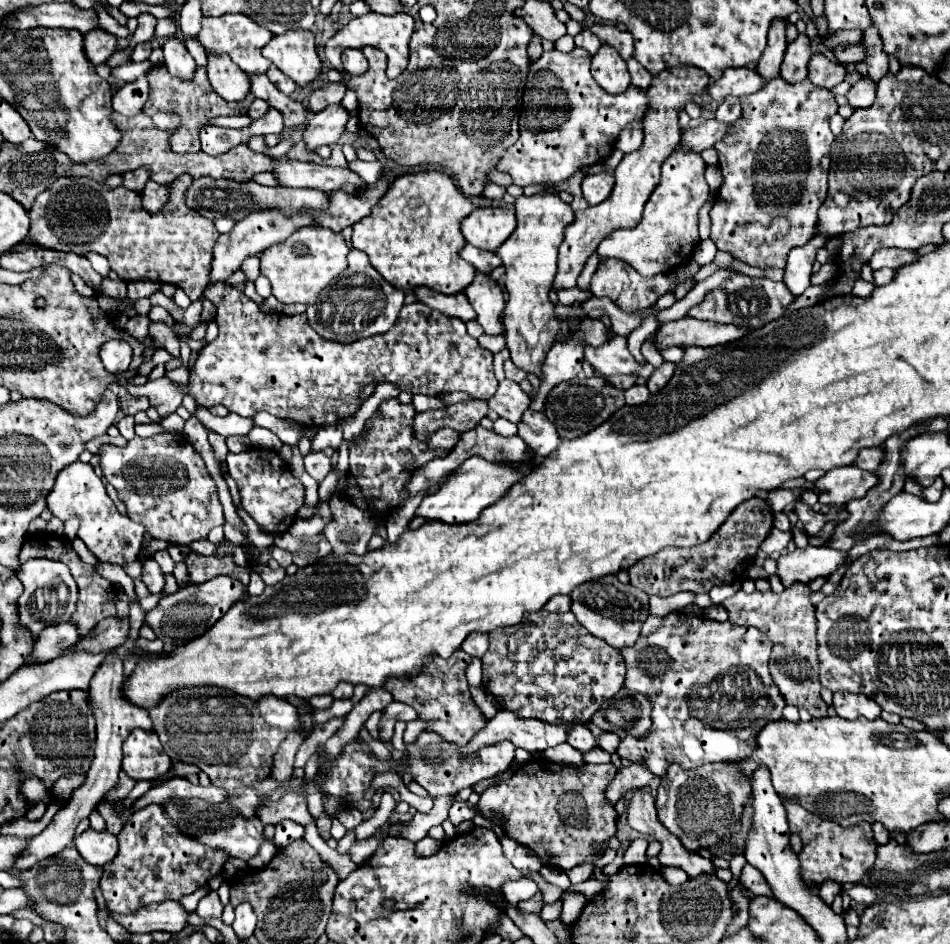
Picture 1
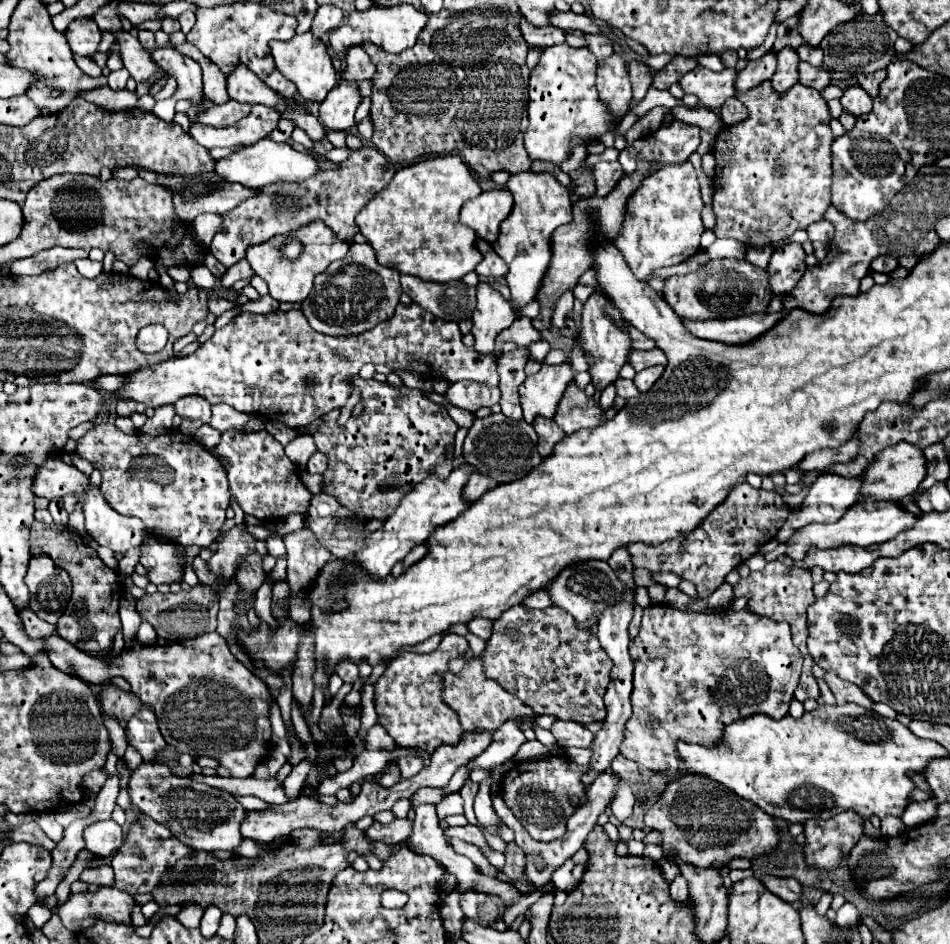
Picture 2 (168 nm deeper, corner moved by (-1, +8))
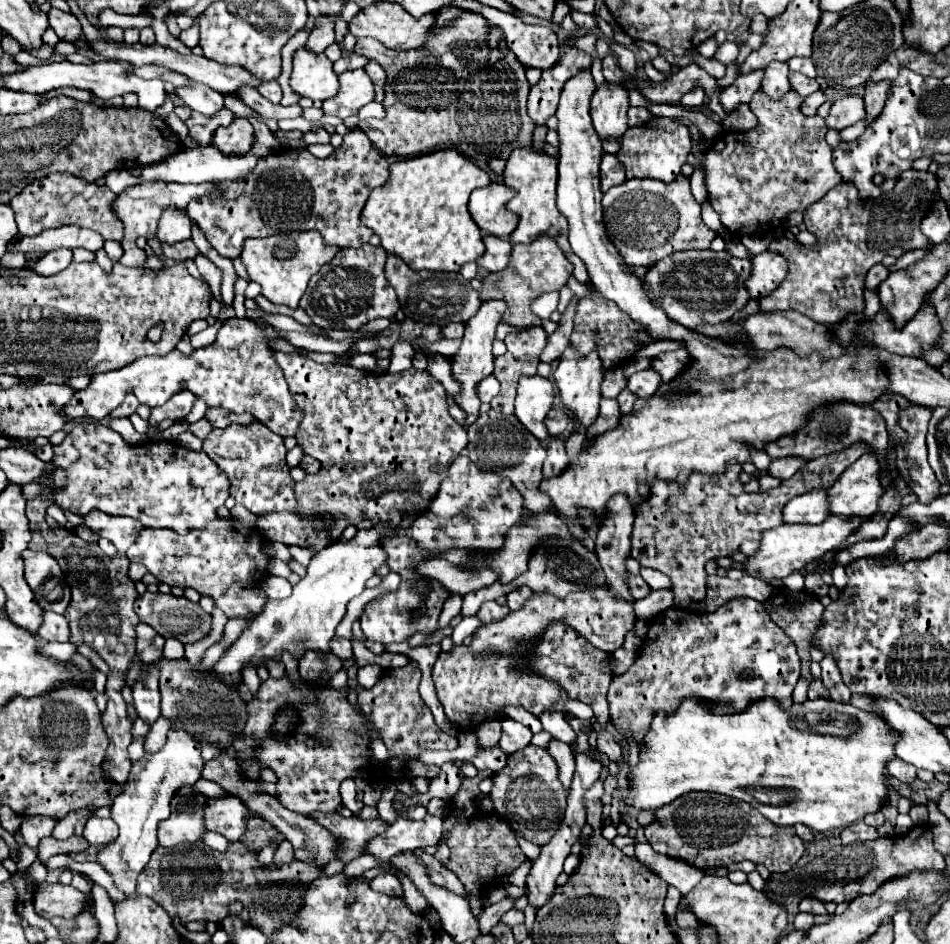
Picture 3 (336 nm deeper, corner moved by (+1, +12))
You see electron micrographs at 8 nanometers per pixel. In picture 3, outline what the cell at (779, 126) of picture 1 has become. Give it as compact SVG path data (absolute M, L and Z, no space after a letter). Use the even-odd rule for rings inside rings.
M757 90L749 108L759 118L759 128L743 134L719 134L699 162L695 154L689 154L687 162L693 168L701 166L705 172L713 210L735 236L769 232L791 212L805 212L807 206L843 182L833 166L831 148L825 142L825 120L821 116L801 116L799 102L801 98L793 90L781 100L771 100Z

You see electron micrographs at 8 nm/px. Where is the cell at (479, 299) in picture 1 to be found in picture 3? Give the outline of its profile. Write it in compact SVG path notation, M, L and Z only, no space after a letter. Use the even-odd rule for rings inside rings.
M491 300L485 302L479 312L467 322L465 326L465 336L463 342L459 346L459 350L455 352L453 360L451 360L451 370L453 370L453 378L459 382L461 390L455 394L455 404L465 412L465 414L479 414L479 396L475 392L475 388L479 386L479 380L483 380L483 376L493 374L493 354L491 354L491 344L495 340L495 328L501 320L501 314L507 310L507 306L499 300Z

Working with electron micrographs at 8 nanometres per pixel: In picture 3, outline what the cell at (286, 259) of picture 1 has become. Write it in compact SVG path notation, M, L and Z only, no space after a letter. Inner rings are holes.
M309 230L309 232L275 234L269 238L255 238L255 240L249 238L243 244L241 260L249 272L249 278L261 286L261 294L269 302L297 308L309 278L317 274L323 264L331 262L331 258L335 258L337 252L339 248L327 246L317 230Z

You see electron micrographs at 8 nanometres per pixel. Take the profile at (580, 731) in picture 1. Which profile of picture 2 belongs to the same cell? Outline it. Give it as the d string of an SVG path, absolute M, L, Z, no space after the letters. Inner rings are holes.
M555 720L551 732L563 748L567 746L587 748L593 742L593 732L585 724L577 724L573 720Z

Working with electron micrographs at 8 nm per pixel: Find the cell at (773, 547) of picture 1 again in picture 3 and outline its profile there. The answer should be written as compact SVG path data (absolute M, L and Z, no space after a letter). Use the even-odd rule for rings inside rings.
M813 490L789 500L783 508L785 524L821 524L829 516L829 500L825 490Z

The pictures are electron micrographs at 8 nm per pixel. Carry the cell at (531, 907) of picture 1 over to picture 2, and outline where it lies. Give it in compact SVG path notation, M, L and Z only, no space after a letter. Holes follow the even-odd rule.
M511 842L507 852L505 852L505 858L507 858L507 862L505 862L507 878L513 880L514 886L522 894L532 893L534 888L525 879L525 854L523 854L523 850L515 842Z

